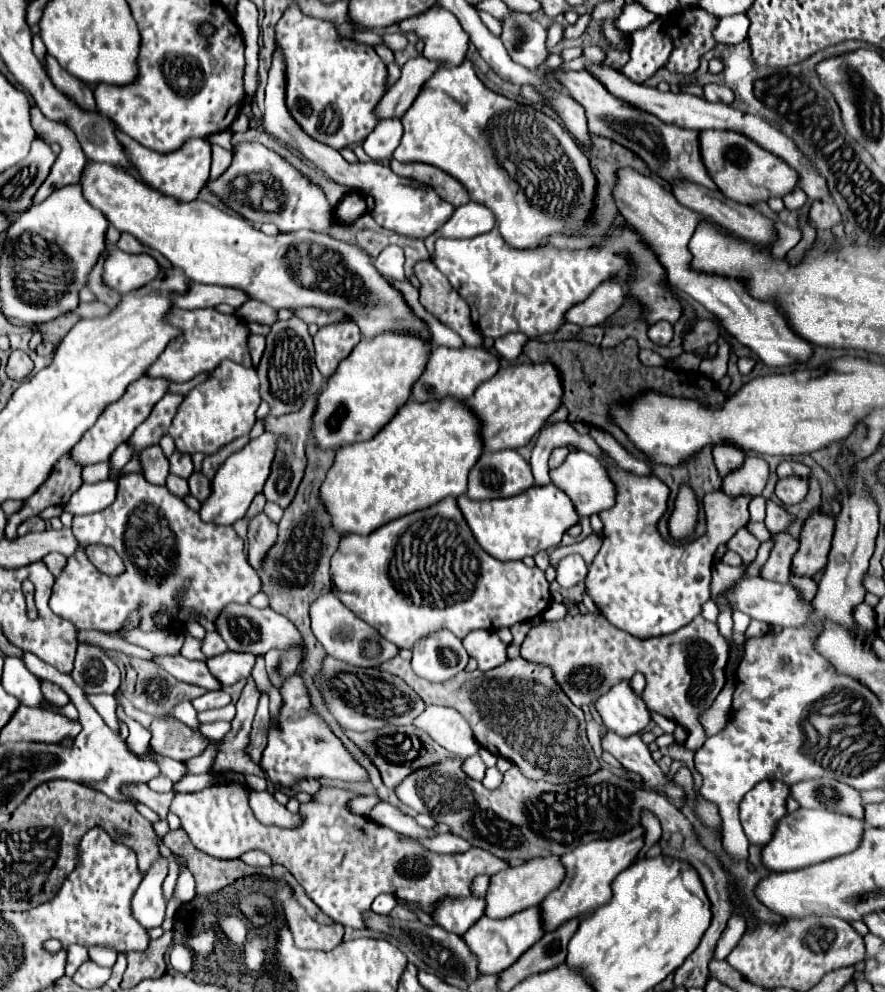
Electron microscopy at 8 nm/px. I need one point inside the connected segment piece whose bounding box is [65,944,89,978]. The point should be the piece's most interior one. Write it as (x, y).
(77, 955)

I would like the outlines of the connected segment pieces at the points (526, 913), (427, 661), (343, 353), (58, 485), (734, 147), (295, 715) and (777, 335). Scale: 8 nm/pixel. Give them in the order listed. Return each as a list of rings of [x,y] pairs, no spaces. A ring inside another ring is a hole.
[[[537,906],[517,912],[503,920],[491,920],[481,916],[461,938],[469,946],[471,954],[477,958],[477,970],[481,974],[499,974],[501,970],[509,968],[527,948],[531,948],[545,932],[541,932],[541,918]]]
[[[449,630],[429,634],[413,646],[413,672],[431,682],[451,680],[461,670],[465,670],[467,662],[467,650],[463,648],[461,640]]]
[[[349,320],[329,324],[319,328],[315,334],[315,362],[325,378],[329,378],[341,360],[345,360],[351,350],[359,344],[359,328],[349,324]]]
[[[69,456],[61,458],[57,462],[57,468],[53,468],[49,480],[39,488],[39,492],[35,492],[29,500],[25,500],[23,510],[9,516],[7,538],[17,536],[17,524],[21,524],[21,520],[37,516],[41,510],[45,510],[47,506],[53,506],[53,504],[65,506],[69,502],[71,494],[79,486],[81,486],[81,466],[73,464],[73,460]]]
[[[703,130],[699,132],[699,150],[701,160],[721,194],[739,204],[753,206],[759,202],[767,202],[771,196],[783,198],[797,186],[797,172],[793,172],[793,168],[737,132]]]
[[[299,670],[283,680],[279,692],[281,692],[283,702],[281,702],[279,714],[275,716],[275,722],[269,722],[267,748],[263,750],[263,756],[261,756],[261,762],[259,762],[259,766],[267,774],[267,778],[273,784],[281,784],[281,786],[289,786],[289,788],[295,786],[297,782],[309,780],[309,778],[313,778],[313,780],[341,780],[341,782],[367,782],[369,780],[367,770],[353,758],[353,754],[347,752],[345,744],[331,732],[327,722],[313,710],[309,690],[307,690]]]
[[[623,168],[615,186],[615,200],[623,218],[641,232],[643,240],[655,250],[661,264],[667,268],[669,284],[701,302],[715,318],[719,318],[723,328],[741,344],[749,346],[761,362],[767,366],[791,366],[795,362],[805,362],[811,356],[811,344],[799,338],[793,328],[789,328],[789,320],[773,304],[753,298],[749,294],[749,286],[745,286],[745,280],[739,276],[699,272],[691,266],[693,254],[689,250],[689,240],[703,218],[697,212],[681,206],[657,178]]]

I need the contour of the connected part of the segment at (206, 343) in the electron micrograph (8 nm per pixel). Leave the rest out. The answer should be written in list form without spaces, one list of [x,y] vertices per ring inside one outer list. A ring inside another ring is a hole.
[[[171,308],[167,314],[169,322],[181,330],[181,334],[167,344],[163,354],[149,366],[145,372],[149,378],[163,378],[169,382],[189,382],[201,372],[213,370],[221,360],[233,360],[245,366],[251,366],[251,356],[247,350],[247,324],[237,320],[233,314],[221,314],[215,308],[197,308],[181,310]]]

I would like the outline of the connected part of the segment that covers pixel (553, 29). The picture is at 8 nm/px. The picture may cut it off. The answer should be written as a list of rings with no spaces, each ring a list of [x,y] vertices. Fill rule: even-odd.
[[[553,22],[549,26],[549,30],[547,30],[547,46],[555,46],[561,40],[563,40],[563,26],[557,24],[557,22]]]

